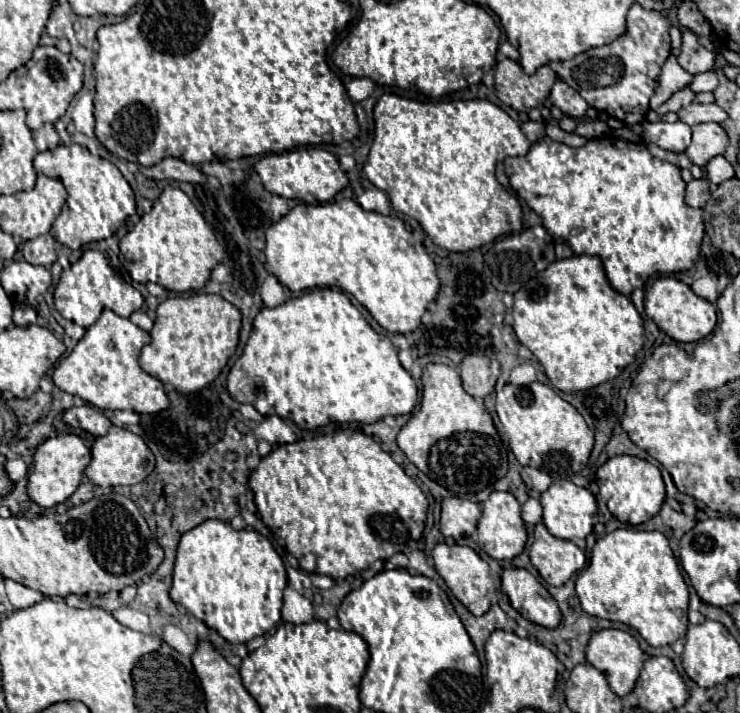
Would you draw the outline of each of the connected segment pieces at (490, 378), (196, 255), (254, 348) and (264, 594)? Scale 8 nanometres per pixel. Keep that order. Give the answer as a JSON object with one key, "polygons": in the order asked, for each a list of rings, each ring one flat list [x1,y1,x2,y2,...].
{"polygons":[[[466,356,460,362,460,378,464,390,474,398,484,398,494,390,500,376,500,364,488,356]],[[166,186,154,202,152,210,120,240,120,260,134,282,156,282,166,290,188,292,202,290,210,272,224,258,224,248,218,244,212,228,196,210,192,200,174,186]],[[331,287,316,288,276,308,258,312,242,356,230,368,228,392,236,402,252,404,264,416,278,414,304,430,314,430,328,422,372,424,384,416,410,414,418,400,416,382,400,364,392,342,364,320,343,291]],[[206,520,200,526,188,530,178,544,170,598,176,604,182,604,190,614,200,618,202,622,206,622,206,626,214,628,228,642,250,642,252,638,262,636,280,624,282,592,286,584,288,578,282,558,266,536,250,528,234,530,228,522,222,520]]]}

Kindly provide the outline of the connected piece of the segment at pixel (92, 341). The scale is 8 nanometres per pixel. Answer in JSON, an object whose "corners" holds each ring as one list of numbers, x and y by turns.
{"corners":[[104,308,100,318,86,330,74,350,58,362,52,372,52,380,60,390,76,394,100,410,134,410,138,414,162,412,170,404,164,384,144,372,138,364,140,350,148,342,148,332,132,324,128,318]]}

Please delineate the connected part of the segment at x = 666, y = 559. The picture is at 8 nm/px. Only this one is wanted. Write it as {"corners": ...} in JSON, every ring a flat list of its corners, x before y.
{"corners":[[620,528,598,538,590,566,576,580,582,610,636,628,650,646,674,644,688,628,688,586,670,550,668,538,658,532]]}

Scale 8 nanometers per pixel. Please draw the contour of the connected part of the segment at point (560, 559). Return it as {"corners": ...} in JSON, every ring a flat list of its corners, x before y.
{"corners":[[538,522,534,528,530,560,550,586,562,586,572,574,582,570,587,562,583,549,570,540,552,536,542,522]]}

